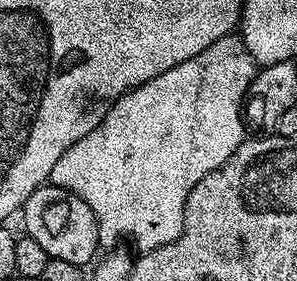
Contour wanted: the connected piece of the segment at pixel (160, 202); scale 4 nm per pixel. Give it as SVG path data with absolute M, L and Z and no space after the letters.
M232 34L213 42L213 46L209 46L209 50L201 50L201 54L189 58L189 62L181 62L181 66L173 66L173 70L165 70L165 74L157 74L157 78L145 82L145 86L137 86L125 93L111 107L109 114L105 114L105 118L97 127L89 130L89 134L85 134L85 138L81 138L81 142L73 142L73 146L69 146L69 150L65 150L65 154L61 154L61 158L57 158L57 166L53 166L51 171L50 183L77 194L77 198L81 198L81 202L85 202L85 206L89 206L89 210L93 210L99 227L99 242L104 249L114 249L122 241L119 240L122 236L131 236L132 242L139 247L140 253L173 242L183 233L185 202L189 198L193 186L197 186L197 182L201 182L201 178L205 178L205 174L213 174L213 170L220 168L243 144L245 139L243 102L247 98L247 91L253 82L256 71L255 60L247 53L247 48L238 35Z

